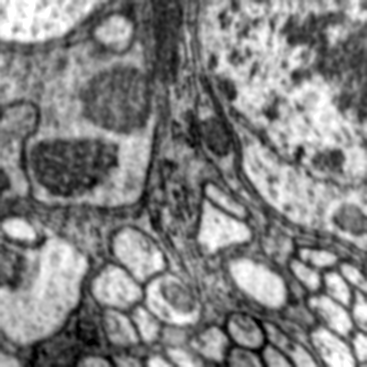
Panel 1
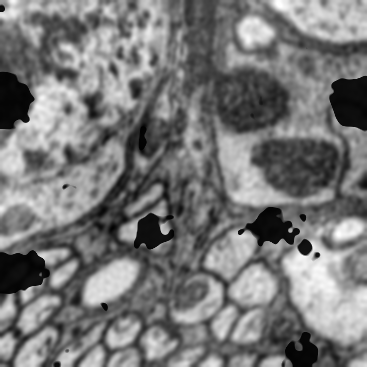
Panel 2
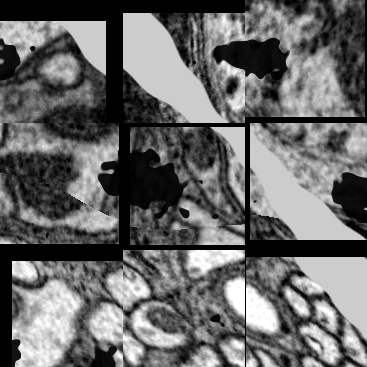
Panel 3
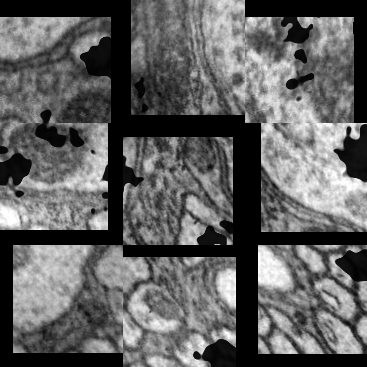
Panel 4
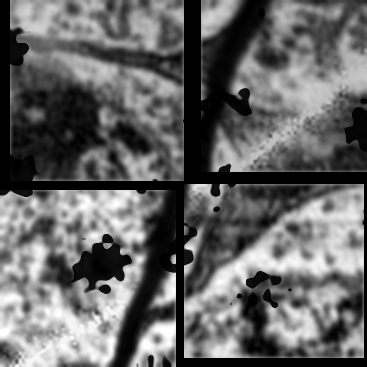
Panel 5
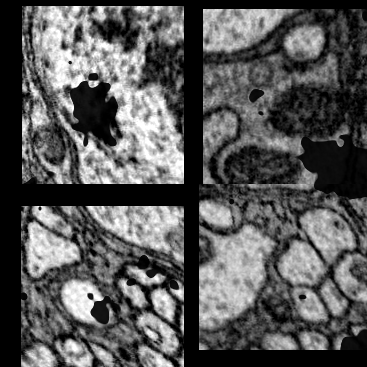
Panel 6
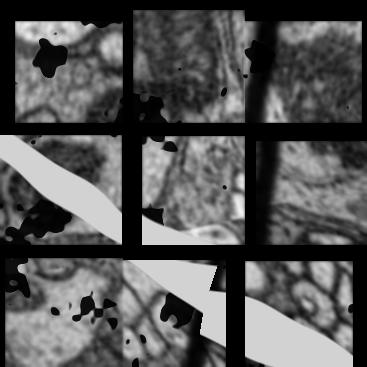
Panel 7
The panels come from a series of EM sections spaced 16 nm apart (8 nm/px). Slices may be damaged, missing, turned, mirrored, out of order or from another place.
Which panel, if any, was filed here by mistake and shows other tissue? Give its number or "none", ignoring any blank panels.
5

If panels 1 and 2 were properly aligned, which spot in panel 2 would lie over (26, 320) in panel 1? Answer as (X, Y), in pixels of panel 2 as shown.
(340, 320)

